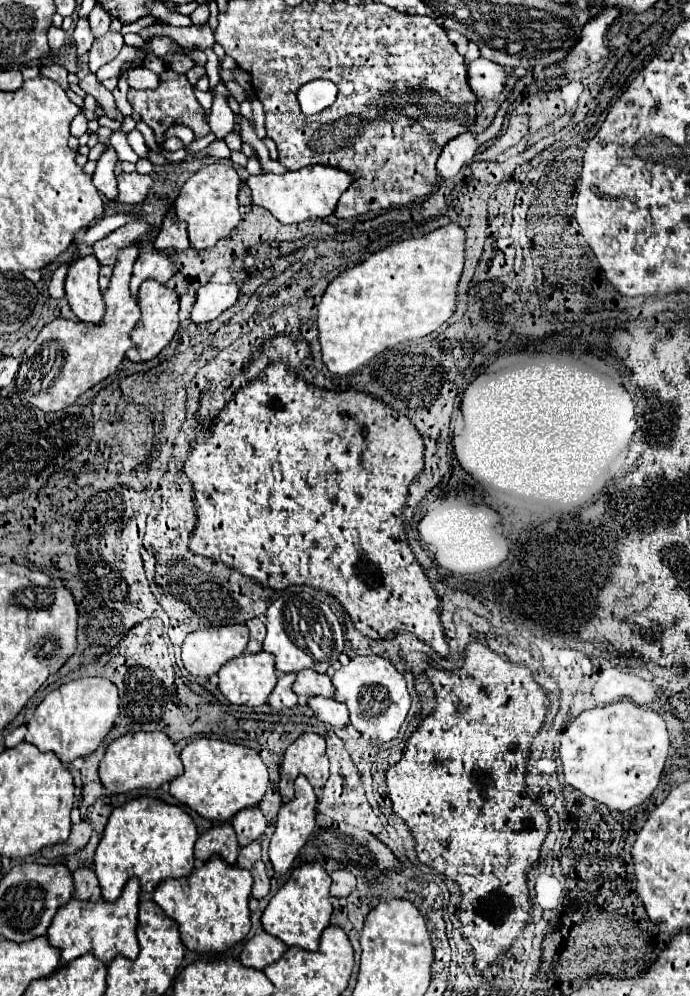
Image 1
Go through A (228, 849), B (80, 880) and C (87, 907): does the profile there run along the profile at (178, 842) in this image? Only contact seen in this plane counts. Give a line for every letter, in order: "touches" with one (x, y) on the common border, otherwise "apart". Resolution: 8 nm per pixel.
A: touches (194, 846)
B: touches (98, 879)
C: touches (123, 889)

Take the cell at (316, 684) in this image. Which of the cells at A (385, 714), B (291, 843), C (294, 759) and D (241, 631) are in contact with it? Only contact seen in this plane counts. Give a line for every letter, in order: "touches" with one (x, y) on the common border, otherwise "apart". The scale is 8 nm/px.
A: touches (332, 683)
B: apart
C: apart
D: apart

